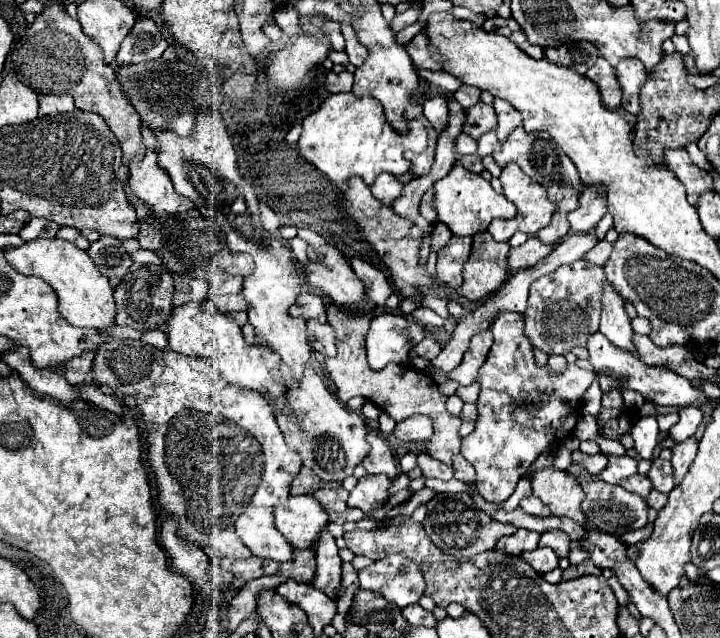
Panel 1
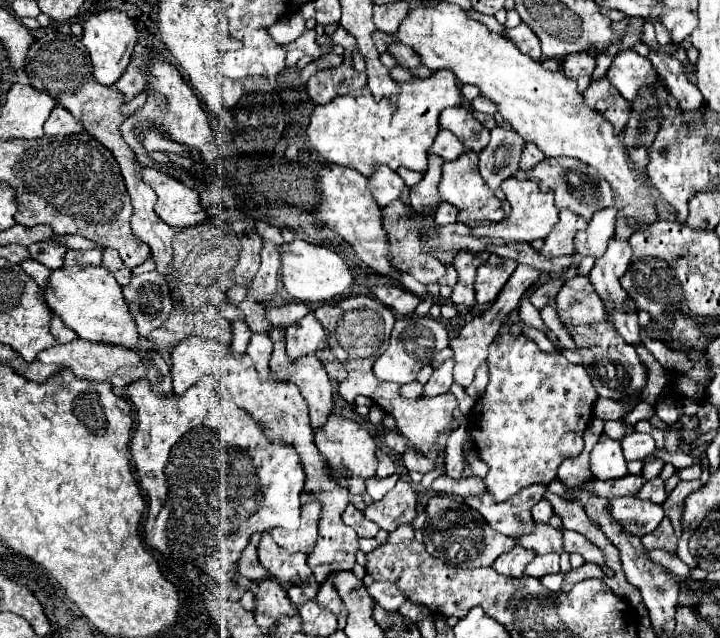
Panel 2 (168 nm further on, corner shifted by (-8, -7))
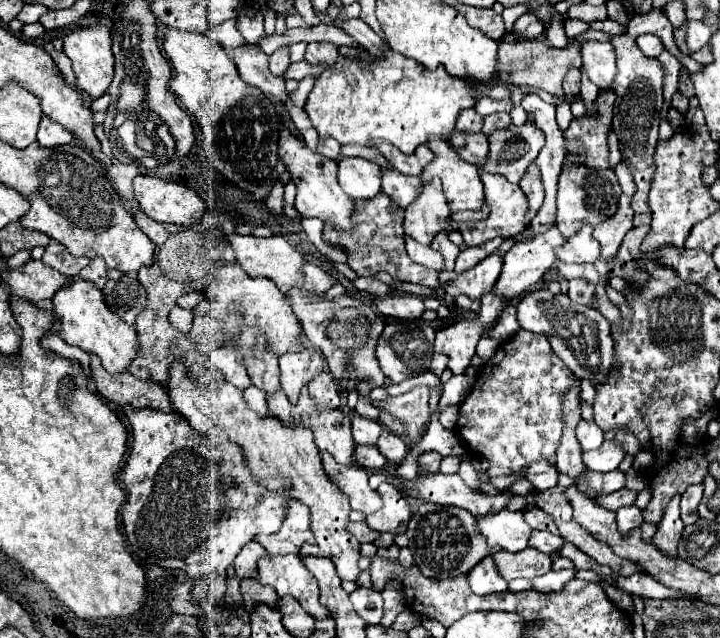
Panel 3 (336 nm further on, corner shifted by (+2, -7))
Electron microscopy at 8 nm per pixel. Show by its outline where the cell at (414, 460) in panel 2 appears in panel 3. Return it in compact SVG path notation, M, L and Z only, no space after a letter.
M386 429L382 431L376 445L382 455L389 460L388 462L401 463L403 457L407 455L405 453L405 443L401 441L401 437Z

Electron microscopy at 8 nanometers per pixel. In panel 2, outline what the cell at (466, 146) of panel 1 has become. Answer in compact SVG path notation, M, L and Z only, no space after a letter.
M441 129L437 133L435 143L431 147L431 153L437 153L445 161L453 161L453 159L457 159L459 155L463 155L467 151L469 149L459 139L455 139L455 135L451 135L451 131L447 131L447 129Z

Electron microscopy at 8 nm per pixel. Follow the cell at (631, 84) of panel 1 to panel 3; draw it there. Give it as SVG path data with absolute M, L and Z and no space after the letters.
M587 41L587 43L581 43L581 57L583 57L583 69L587 77L599 89L611 89L611 83L617 73L613 47L609 43Z

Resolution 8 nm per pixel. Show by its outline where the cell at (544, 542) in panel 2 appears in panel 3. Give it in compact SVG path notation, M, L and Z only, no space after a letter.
M501 509L495 515L483 515L477 519L479 531L485 535L489 547L503 547L507 551L521 551L527 547L531 527L525 523L521 511Z

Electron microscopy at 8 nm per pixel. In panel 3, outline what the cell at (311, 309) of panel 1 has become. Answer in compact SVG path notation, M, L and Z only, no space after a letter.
M305 349L299 353L283 355L279 359L279 367L281 367L281 387L287 399L295 405L301 389L307 387L327 367L327 361L321 357L321 353Z

